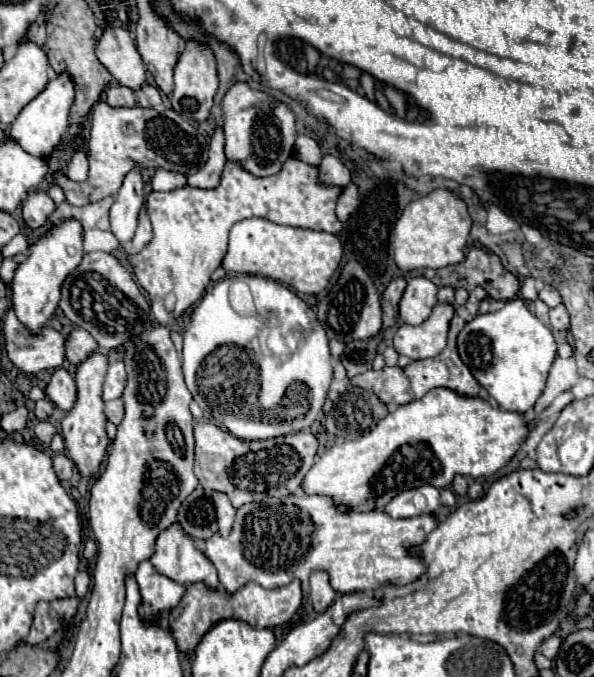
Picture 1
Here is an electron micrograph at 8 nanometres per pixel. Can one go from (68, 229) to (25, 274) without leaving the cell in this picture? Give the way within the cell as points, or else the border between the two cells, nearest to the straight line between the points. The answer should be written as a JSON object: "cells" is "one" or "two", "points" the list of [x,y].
{"cells":"one","points":[[31,265]]}

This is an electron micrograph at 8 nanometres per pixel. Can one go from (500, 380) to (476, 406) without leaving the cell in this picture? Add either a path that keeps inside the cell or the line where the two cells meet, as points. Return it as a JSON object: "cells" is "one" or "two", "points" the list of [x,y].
{"cells":"two","points":[[490,399],[494,401],[494,403],[497,404],[497,406],[500,406],[502,409],[506,409],[506,411],[513,411],[516,413],[524,414]]}

